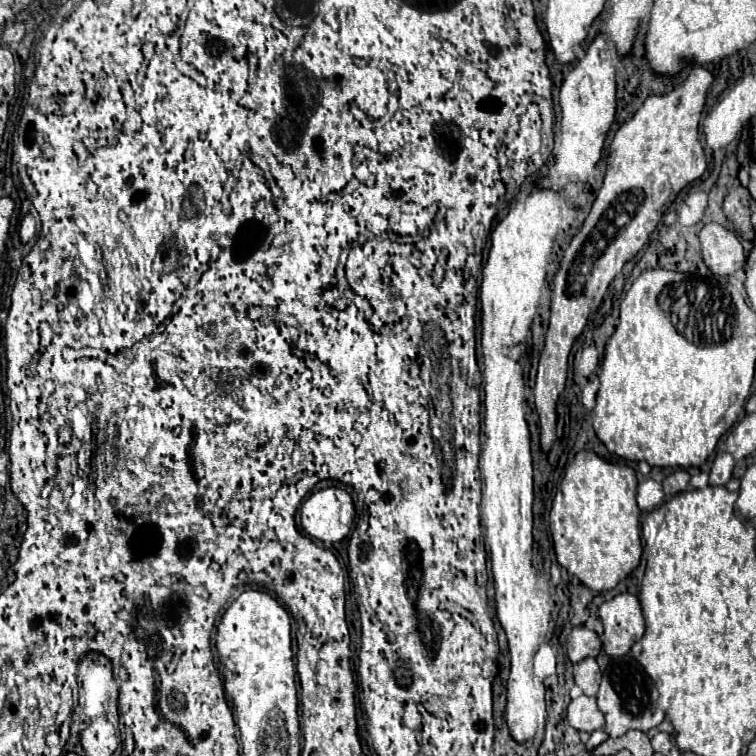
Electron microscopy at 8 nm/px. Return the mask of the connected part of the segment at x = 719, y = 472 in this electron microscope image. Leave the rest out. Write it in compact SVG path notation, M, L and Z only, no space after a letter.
M726 451L718 453L710 469L710 485L726 485L728 479L732 477L732 469L734 469L734 457Z

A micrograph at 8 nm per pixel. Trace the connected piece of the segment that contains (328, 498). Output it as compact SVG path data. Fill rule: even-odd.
M338 487L312 493L300 509L300 525L304 533L332 548L351 532L355 521L352 497Z

